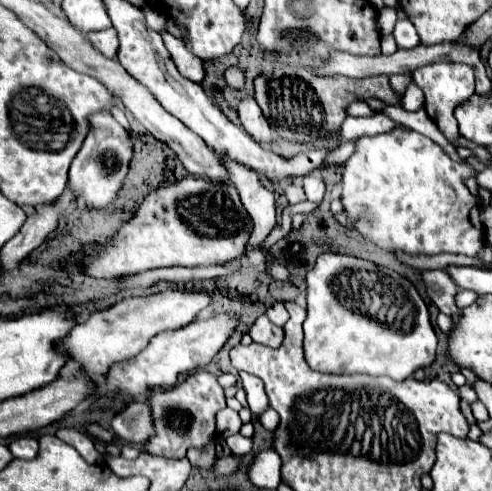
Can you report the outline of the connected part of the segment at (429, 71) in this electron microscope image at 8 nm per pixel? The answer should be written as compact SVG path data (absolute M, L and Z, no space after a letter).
M433 63L417 69L413 73L413 81L423 89L425 93L425 111L429 117L437 123L441 133L451 141L453 135L457 135L457 121L453 117L453 109L459 101L465 101L475 93L475 73L465 63Z

